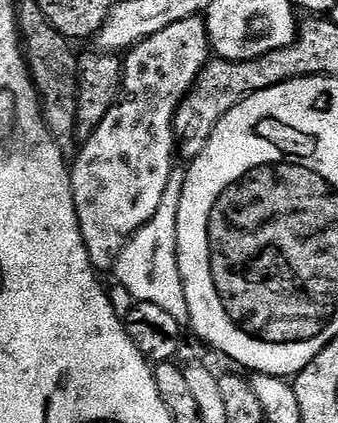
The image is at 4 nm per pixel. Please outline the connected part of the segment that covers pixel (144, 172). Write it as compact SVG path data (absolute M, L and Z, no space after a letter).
M204 16L179 19L163 31L155 31L124 54L121 67L121 92L117 104L107 111L107 115L95 127L95 131L80 146L81 154L71 161L73 198L83 243L93 268L98 271L112 270L119 259L120 251L109 247L111 229L123 229L123 235L134 236L147 224L159 209L163 193L167 190L168 177L175 166L175 138L173 120L183 99L191 91L195 79L211 59L209 32Z

